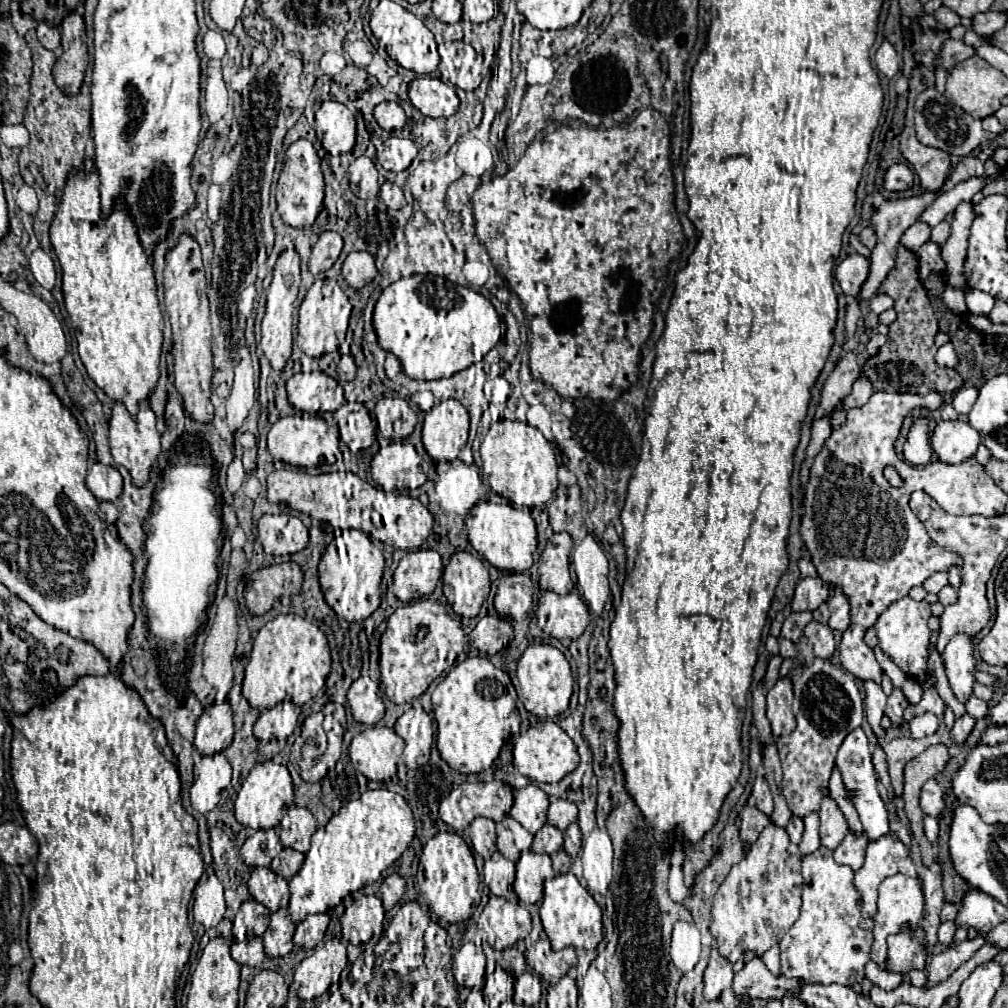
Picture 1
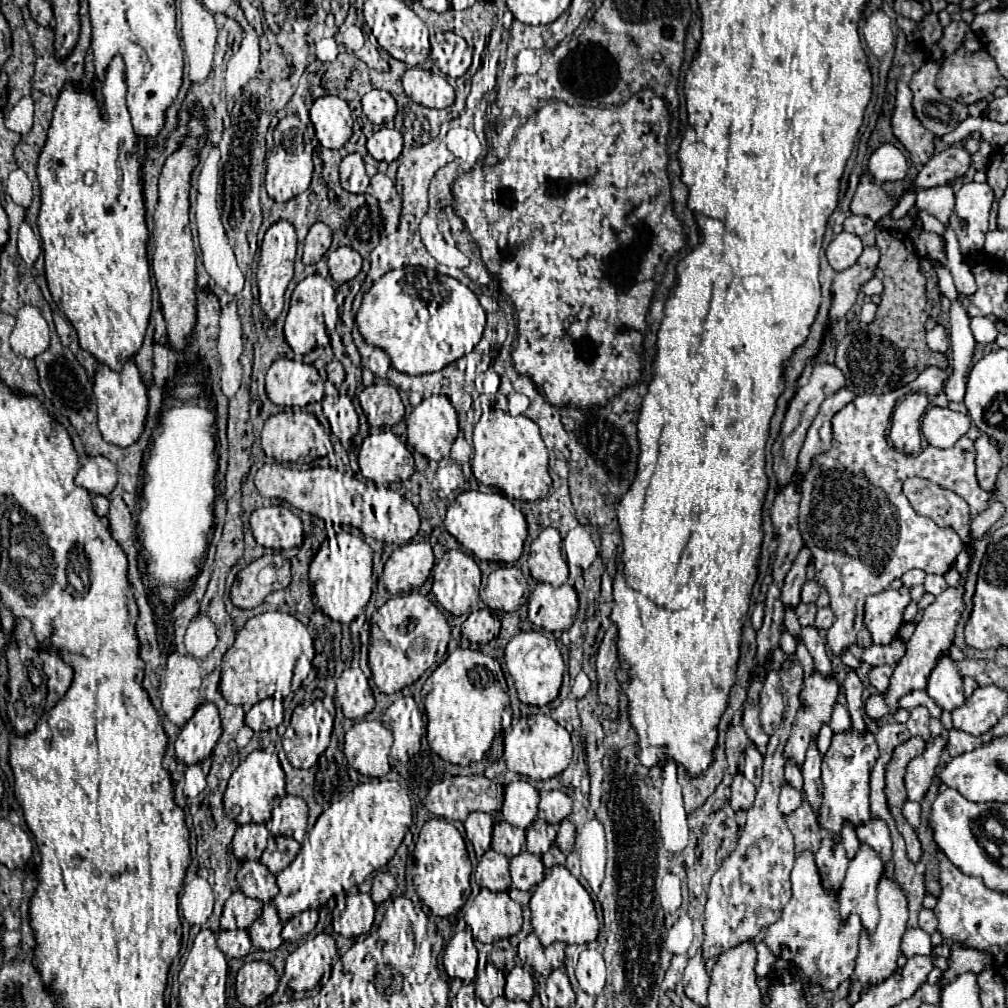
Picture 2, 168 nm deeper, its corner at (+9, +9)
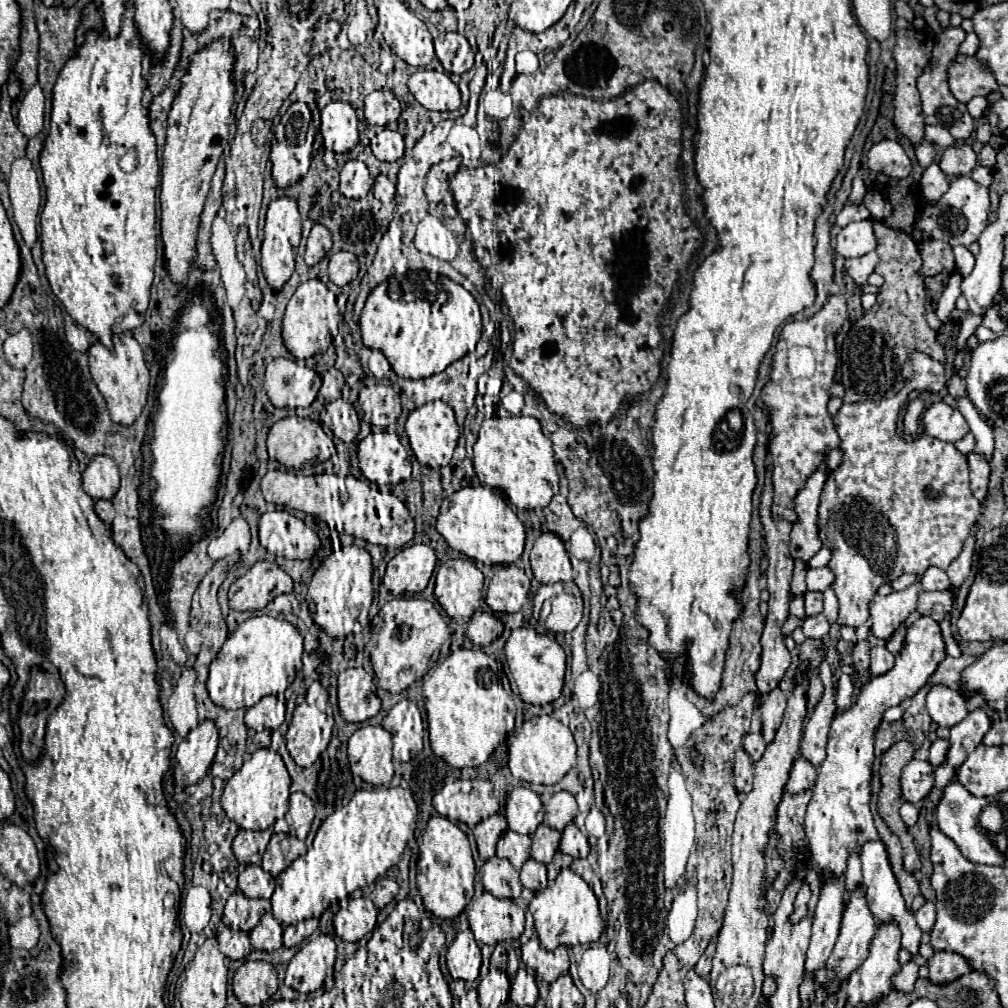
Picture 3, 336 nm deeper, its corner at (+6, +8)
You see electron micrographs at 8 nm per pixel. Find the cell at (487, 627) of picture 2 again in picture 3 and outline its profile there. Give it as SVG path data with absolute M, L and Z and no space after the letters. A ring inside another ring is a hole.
M478 610L466 630L466 636L474 642L474 646L488 646L492 640L496 640L502 634L502 622L494 618L492 614L486 614Z

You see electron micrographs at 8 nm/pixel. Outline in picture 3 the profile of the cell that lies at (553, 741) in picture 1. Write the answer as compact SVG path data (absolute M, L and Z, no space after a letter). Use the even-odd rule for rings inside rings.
M536 716L526 720L522 730L510 742L508 766L512 776L522 782L546 786L560 782L568 774L568 770L576 766L576 744L570 728L550 716Z

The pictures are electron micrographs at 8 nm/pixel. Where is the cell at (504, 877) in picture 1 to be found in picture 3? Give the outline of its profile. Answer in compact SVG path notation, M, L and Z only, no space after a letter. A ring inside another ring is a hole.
M490 858L480 868L482 886L496 898L516 899L520 896L523 886L519 879L519 872L512 868L512 864L504 858Z

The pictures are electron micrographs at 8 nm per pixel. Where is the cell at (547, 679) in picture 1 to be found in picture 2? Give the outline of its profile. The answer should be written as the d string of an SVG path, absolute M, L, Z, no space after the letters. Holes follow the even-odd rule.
M537 631L519 633L507 643L504 651L504 663L507 668L504 670L507 686L515 686L517 697L521 703L541 707L541 705L547 705L557 699L565 664L555 641L547 639L545 635L541 635Z

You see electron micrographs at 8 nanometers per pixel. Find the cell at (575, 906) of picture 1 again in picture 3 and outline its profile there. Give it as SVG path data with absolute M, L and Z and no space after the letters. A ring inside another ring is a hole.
M562 868L552 886L546 886L544 890L536 892L528 910L534 916L534 926L540 936L540 944L546 950L554 950L560 944L576 946L596 942L604 930L604 920L600 916L598 900L592 888L570 868Z

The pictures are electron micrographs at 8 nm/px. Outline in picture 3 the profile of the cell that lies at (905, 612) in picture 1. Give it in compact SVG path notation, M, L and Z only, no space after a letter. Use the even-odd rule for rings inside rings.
M914 582L902 592L890 592L888 596L876 594L870 602L870 622L874 636L880 640L888 640L894 634L894 630L916 608L920 592L922 592L920 582Z

